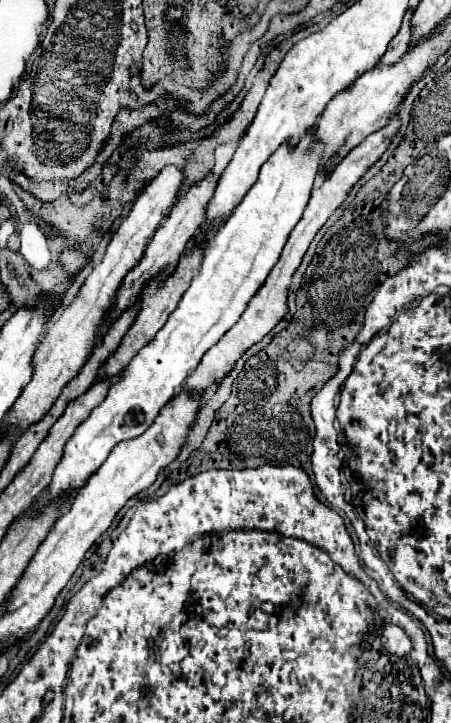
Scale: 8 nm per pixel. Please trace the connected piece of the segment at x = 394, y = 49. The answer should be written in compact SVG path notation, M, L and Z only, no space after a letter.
M409 11L409 13L405 13L405 17L403 17L403 25L401 25L401 29L399 29L399 33L393 37L393 41L391 41L391 45L389 45L389 51L381 57L381 65L393 65L393 63L397 63L405 53L407 53L407 45L409 45L409 35L411 35L411 31L409 31L409 27L411 27L411 15L413 15L413 11Z

